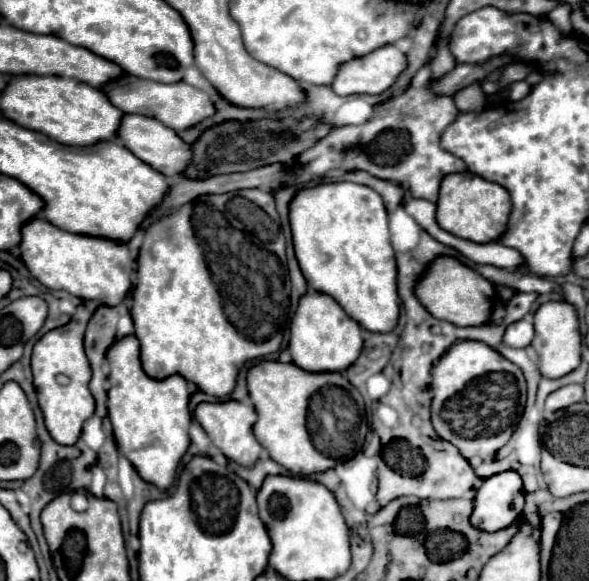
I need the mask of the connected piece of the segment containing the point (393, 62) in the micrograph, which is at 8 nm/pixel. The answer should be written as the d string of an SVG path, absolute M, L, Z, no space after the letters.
M381 46L381 50L373 50L373 54L367 54L365 58L345 62L331 88L339 96L383 94L395 84L405 68L407 56L397 46Z

